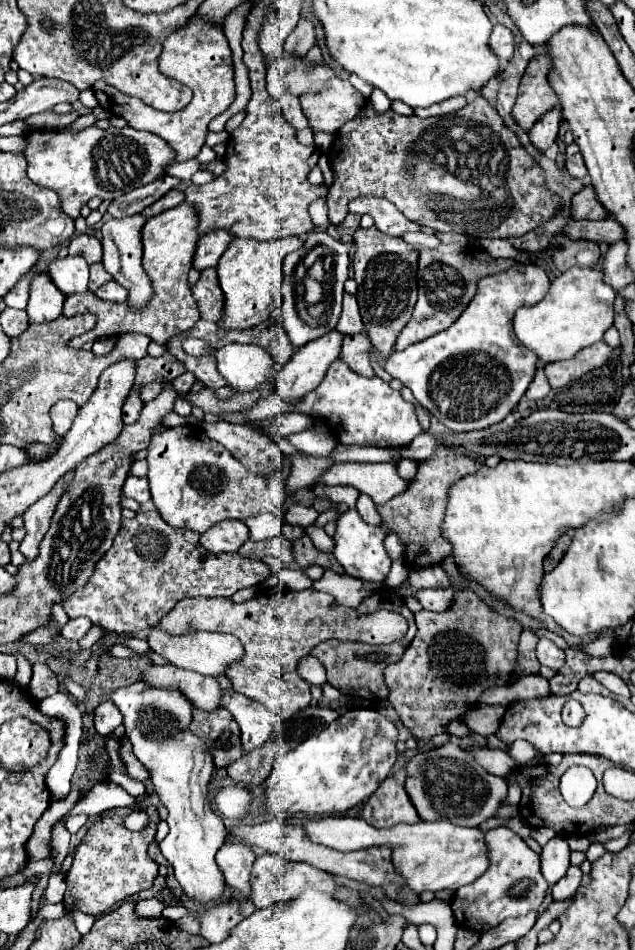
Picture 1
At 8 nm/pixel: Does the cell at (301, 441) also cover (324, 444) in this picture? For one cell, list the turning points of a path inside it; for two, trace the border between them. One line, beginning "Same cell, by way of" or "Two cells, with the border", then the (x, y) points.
Same cell, by way of (312, 444)

